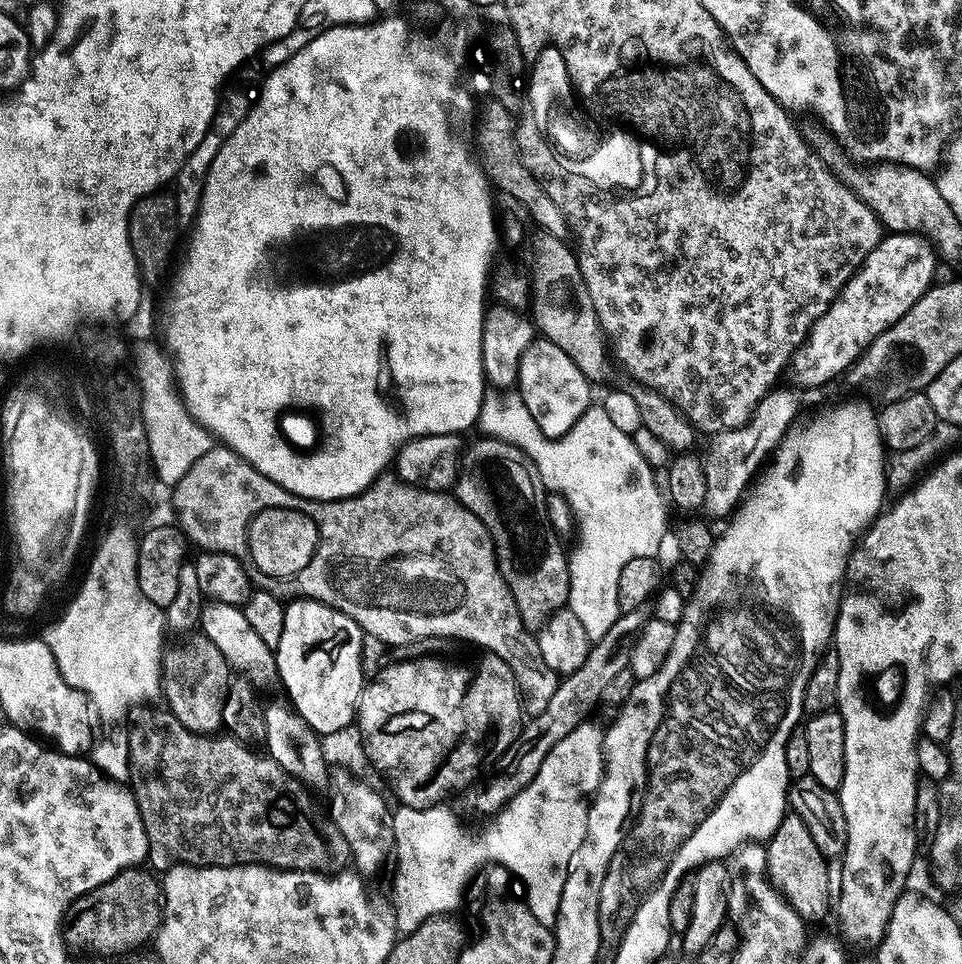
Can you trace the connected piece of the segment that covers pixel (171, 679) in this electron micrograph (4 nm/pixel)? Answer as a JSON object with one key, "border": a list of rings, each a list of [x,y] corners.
{"border":[[[196,630],[176,638],[172,645],[169,643],[163,649],[160,664],[162,696],[168,699],[167,711],[172,712],[174,718],[178,718],[178,722],[182,722],[182,726],[191,732],[219,733],[224,722],[222,706],[230,679],[228,670],[230,663],[202,631]]]}

